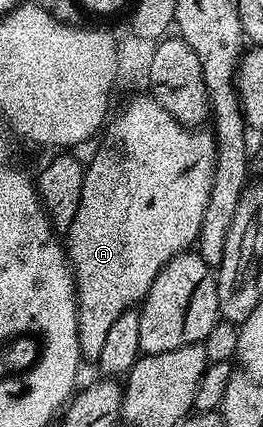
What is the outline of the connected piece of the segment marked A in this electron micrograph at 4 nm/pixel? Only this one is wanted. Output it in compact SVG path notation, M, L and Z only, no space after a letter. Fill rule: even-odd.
M150 95L135 96L119 113L112 115L102 129L103 141L99 149L91 156L91 161L86 161L83 170L83 185L81 186L81 202L77 202L77 215L65 233L65 251L71 265L71 275L75 277L75 309L77 310L77 338L79 339L79 355L84 361L95 362L101 354L105 337L113 322L121 317L132 306L142 305L147 297L149 286L153 286L153 278L157 278L159 271L182 252L188 251L198 241L201 230L201 217L205 214L205 204L209 202L209 194L213 186L215 173L215 138L210 131L202 127L188 128L169 114Z

